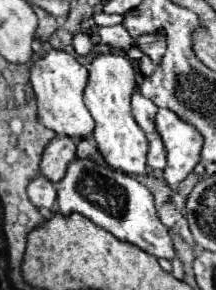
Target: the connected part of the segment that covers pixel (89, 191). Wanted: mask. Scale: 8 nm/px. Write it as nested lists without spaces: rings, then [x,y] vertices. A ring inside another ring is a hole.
[[[77,158],[67,168],[65,178],[57,184],[57,208],[63,216],[71,216],[73,212],[87,216],[93,224],[111,232],[117,240],[129,242],[155,258],[171,260],[175,256],[169,230],[157,216],[153,194],[121,170]]]

